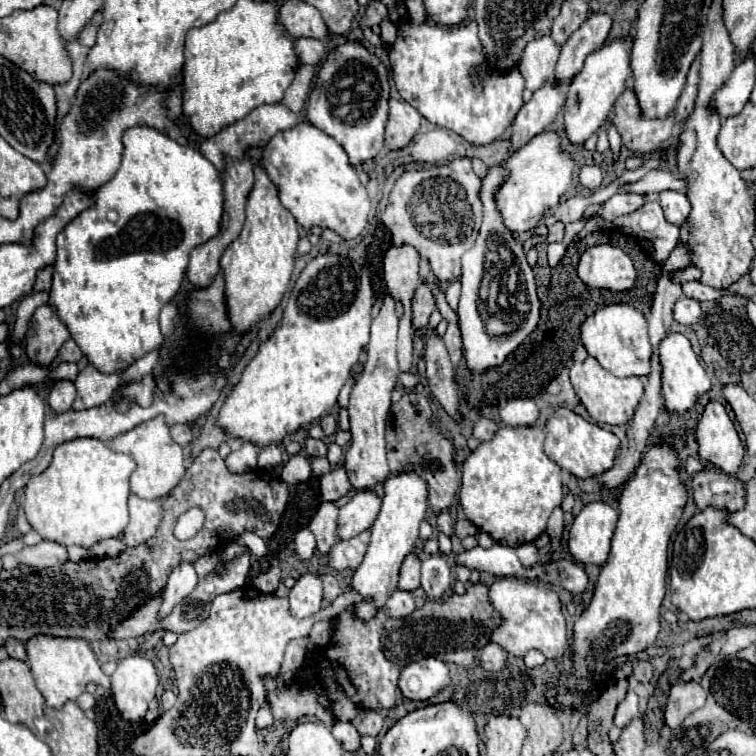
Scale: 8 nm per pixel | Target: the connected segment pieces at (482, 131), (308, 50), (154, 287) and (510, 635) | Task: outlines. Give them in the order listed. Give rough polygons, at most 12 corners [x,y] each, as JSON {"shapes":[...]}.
{"shapes":[[[405,21],[389,51],[399,95],[473,145],[523,105],[477,23]],[[319,39],[295,41],[299,61],[319,65],[327,47]],[[153,127],[57,235],[49,305],[101,373],[217,235],[219,171]],[[503,577],[489,599],[503,617],[491,641],[509,655],[567,651],[555,591]]]}

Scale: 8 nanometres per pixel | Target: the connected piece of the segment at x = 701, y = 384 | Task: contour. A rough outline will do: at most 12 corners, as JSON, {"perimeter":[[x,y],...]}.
{"perimeter":[[683,333],[659,343],[663,399],[685,413],[711,381]]}

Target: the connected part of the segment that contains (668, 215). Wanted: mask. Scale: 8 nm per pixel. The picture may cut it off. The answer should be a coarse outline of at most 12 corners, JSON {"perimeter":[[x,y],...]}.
{"perimeter":[[661,191],[659,205],[673,225],[689,217],[689,199],[679,191]]}

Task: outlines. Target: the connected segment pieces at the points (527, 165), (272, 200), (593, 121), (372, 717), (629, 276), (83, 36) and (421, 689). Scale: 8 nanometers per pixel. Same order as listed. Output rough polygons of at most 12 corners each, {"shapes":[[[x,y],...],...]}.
{"shapes":[[[543,131],[503,161],[505,227],[537,227],[571,185],[575,161]],[[257,163],[241,235],[221,255],[237,333],[271,315],[299,231]],[[629,39],[603,45],[569,81],[565,137],[585,143],[631,77]],[[367,711],[359,735],[375,737],[383,727],[379,711]],[[615,245],[589,247],[577,265],[587,287],[625,291],[635,267]],[[87,25],[79,33],[79,43],[93,47],[97,39],[97,29]],[[433,657],[405,665],[403,697],[427,701],[449,685],[449,669]]]}

